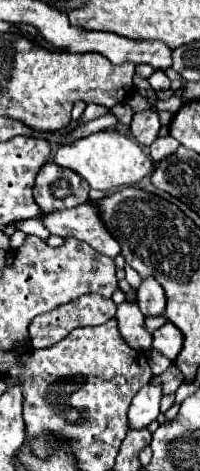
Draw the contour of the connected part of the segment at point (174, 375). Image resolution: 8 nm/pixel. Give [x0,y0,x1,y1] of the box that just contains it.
[153,364,183,394]

